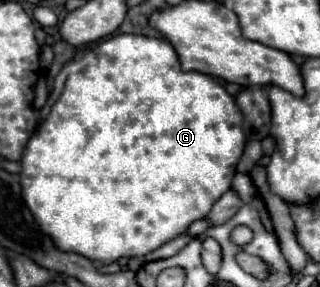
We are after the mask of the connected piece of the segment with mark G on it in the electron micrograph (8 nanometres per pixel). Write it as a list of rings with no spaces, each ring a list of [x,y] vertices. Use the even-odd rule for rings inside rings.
[[[118,34],[106,40],[100,40],[94,48],[86,50],[78,58],[70,60],[64,68],[67,72],[62,96],[52,106],[48,118],[37,127],[32,138],[28,140],[20,160],[20,186],[22,198],[30,208],[40,230],[48,234],[54,244],[64,252],[82,254],[90,260],[110,264],[118,258],[146,256],[168,240],[184,234],[194,220],[204,218],[214,202],[232,186],[236,174],[236,164],[244,152],[244,132],[242,132],[242,112],[236,106],[236,100],[224,90],[224,86],[202,72],[184,72],[180,68],[178,56],[170,42],[162,38],[148,38],[136,34]]]

